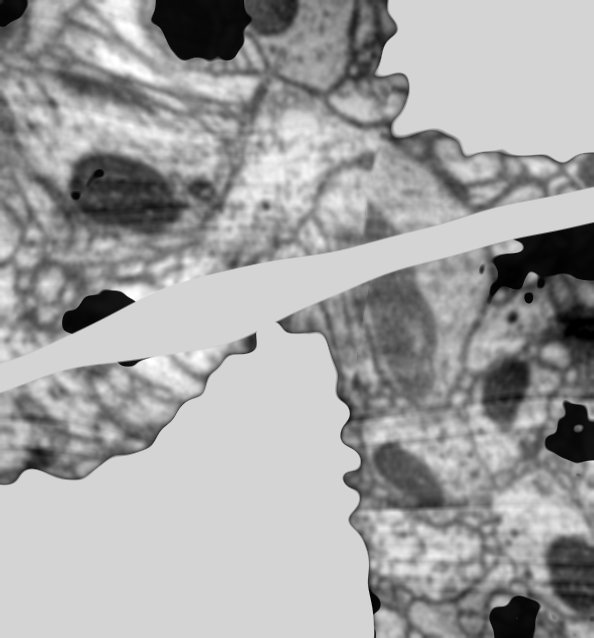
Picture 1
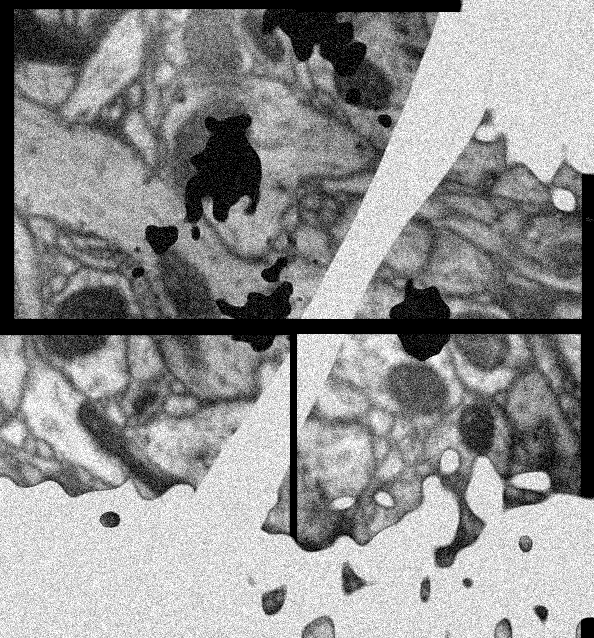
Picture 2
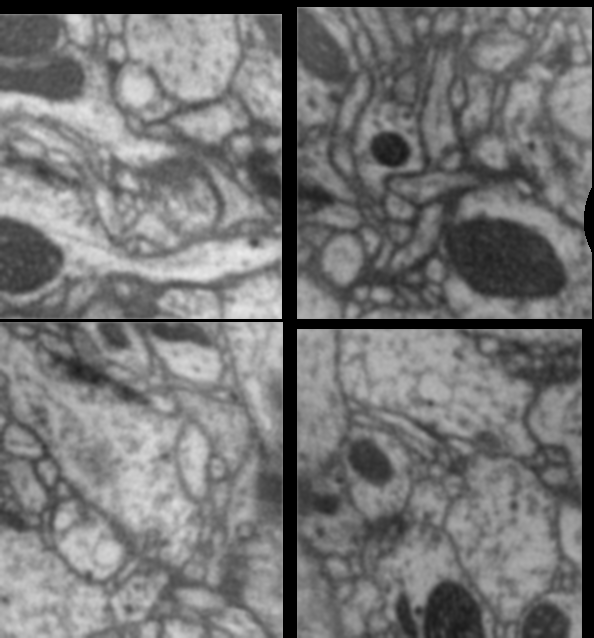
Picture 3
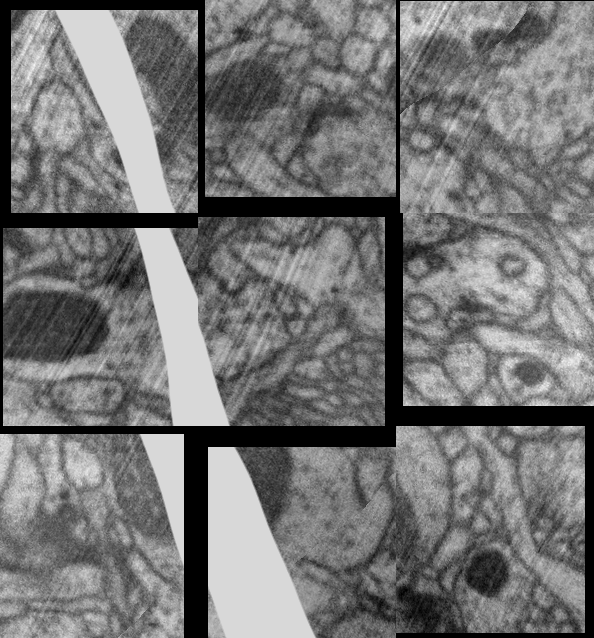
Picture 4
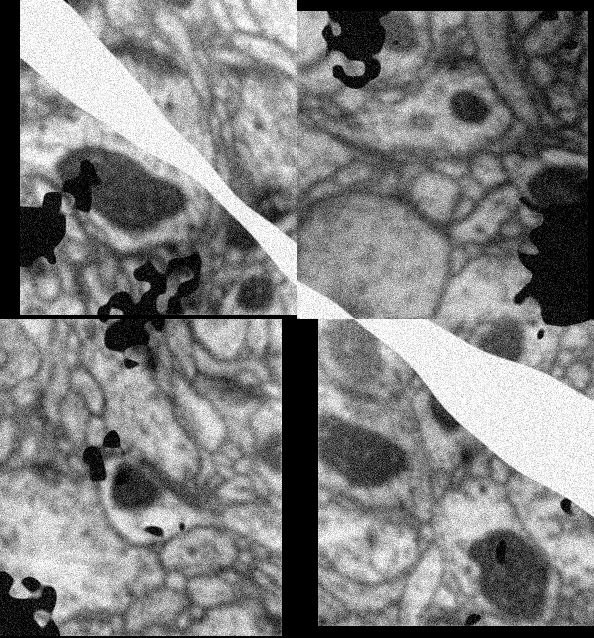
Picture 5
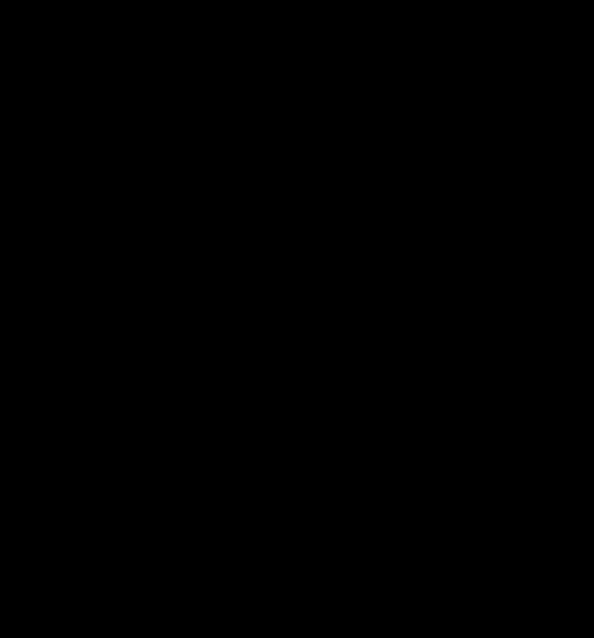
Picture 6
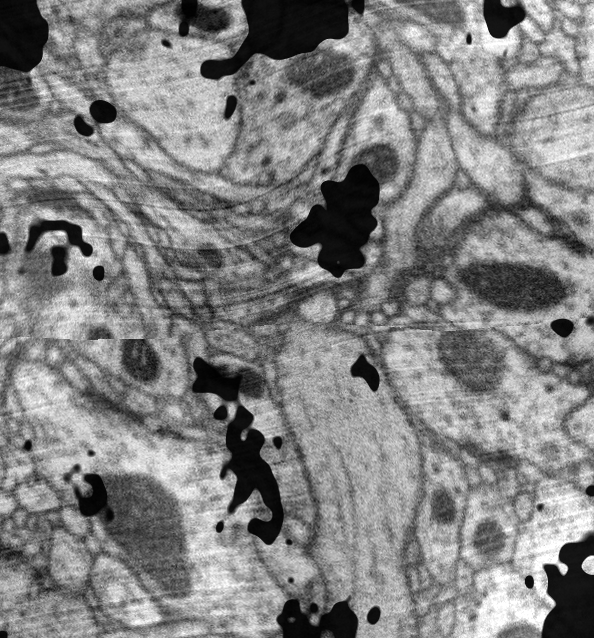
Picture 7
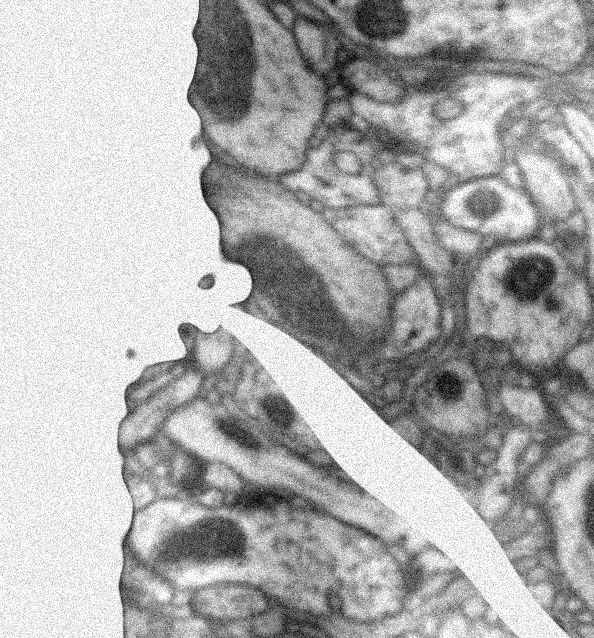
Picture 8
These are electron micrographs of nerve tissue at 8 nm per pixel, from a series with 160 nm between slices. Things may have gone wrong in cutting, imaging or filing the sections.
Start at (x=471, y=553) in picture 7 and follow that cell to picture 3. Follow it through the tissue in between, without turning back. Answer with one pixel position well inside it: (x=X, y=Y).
(x=429, y=504)

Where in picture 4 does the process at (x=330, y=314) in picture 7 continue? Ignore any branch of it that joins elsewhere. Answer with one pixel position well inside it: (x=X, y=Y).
(x=465, y=364)

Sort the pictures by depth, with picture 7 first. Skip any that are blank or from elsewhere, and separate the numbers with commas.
7, 3, 5, 1, 4, 8, 2

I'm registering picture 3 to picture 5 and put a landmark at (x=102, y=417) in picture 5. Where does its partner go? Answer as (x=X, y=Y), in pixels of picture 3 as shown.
(x=57, y=461)

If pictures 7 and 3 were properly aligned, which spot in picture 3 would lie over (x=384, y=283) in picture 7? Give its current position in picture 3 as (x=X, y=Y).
(x=401, y=256)

